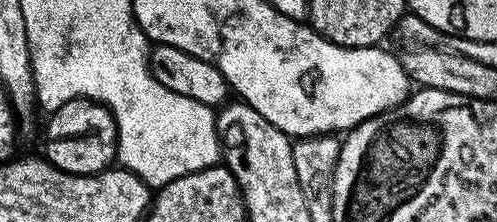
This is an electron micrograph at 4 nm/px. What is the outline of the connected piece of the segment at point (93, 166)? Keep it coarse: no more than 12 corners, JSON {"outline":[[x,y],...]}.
{"outline":[[95,100],[49,113],[44,158],[62,172],[105,172],[114,115]]}

